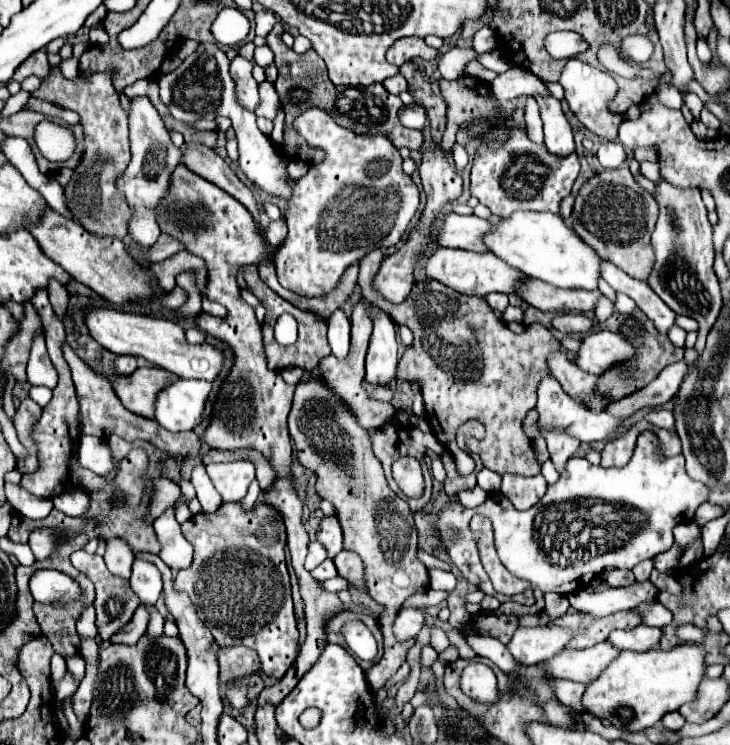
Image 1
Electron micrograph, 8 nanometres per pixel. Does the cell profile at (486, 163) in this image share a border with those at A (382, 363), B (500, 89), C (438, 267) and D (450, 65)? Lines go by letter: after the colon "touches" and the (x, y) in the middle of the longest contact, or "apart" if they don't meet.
A: apart
B: apart
C: apart
D: apart

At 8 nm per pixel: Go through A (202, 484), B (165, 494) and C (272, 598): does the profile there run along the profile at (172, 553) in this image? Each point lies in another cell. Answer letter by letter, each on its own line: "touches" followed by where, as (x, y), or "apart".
A: apart
B: touches (162, 512)
C: touches (192, 550)

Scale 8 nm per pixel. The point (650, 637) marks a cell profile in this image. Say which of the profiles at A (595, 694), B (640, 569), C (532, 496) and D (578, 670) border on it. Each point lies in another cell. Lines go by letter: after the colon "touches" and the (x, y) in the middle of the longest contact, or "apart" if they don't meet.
A: touches (636, 650)
B: apart
C: apart
D: touches (613, 645)

